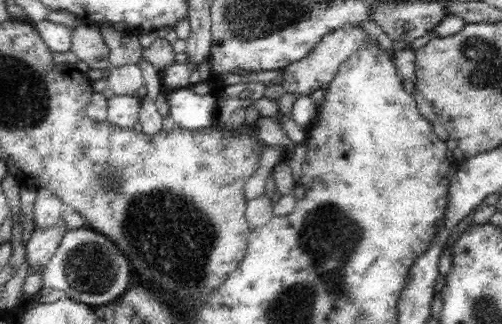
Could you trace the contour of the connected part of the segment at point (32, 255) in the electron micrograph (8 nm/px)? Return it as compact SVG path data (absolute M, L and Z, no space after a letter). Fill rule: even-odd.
M61 221L53 227L47 229L34 230L31 239L25 245L25 258L28 262L28 275L32 273L41 274L46 267L46 263L52 259L62 237L67 233L67 225Z

